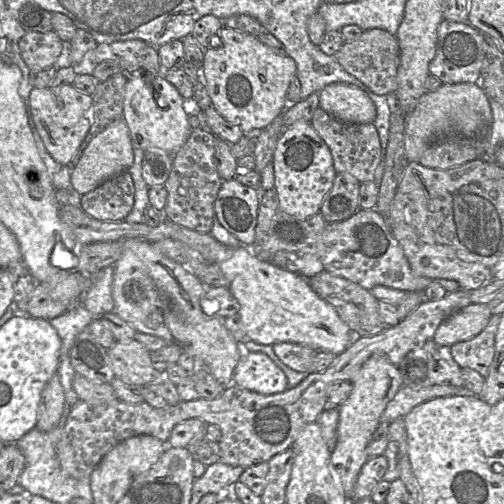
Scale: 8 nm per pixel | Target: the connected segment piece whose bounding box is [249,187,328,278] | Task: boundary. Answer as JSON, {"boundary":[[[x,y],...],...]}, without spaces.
{"boundary":[[[273,187],[263,191],[258,209],[255,240],[249,247],[259,259],[304,278],[310,278],[324,270],[318,254],[318,240],[327,224],[320,212],[307,219],[298,219],[283,212]]]}

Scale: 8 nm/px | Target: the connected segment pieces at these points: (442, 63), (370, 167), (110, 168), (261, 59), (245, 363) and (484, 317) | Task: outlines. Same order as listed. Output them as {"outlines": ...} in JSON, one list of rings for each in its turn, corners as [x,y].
{"outlines":[[[[442,20],[437,29],[435,56],[429,64],[430,75],[442,84],[477,83],[481,81],[484,59],[484,34],[468,22]]],[[[318,107],[311,119],[311,126],[329,147],[337,174],[347,172],[360,183],[374,181],[374,174],[380,162],[381,146],[378,132],[373,123],[344,123]]],[[[123,118],[115,120],[89,142],[77,165],[71,167],[72,189],[79,195],[84,195],[109,178],[127,171],[132,166],[133,160],[129,129]]],[[[223,26],[216,33],[222,39],[220,48],[205,49],[202,67],[202,82],[216,111],[228,122],[238,126],[244,134],[254,130],[263,130],[270,125],[287,107],[287,91],[292,79],[297,75],[297,65],[290,56],[282,56],[263,44],[257,37]]],[[[243,352],[234,370],[232,384],[263,395],[288,389],[283,370],[262,352]]],[[[469,304],[447,317],[437,327],[433,339],[438,346],[467,340],[480,333],[491,316],[488,304]]]]}

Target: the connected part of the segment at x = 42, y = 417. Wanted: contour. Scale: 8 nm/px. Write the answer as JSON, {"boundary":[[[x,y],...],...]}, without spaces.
{"boundary":[[[58,372],[46,384],[41,394],[36,428],[48,432],[54,429],[62,416],[65,394]]]}

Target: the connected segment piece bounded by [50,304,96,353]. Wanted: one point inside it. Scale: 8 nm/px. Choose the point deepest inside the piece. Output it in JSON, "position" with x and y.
{"position":[74,320]}

